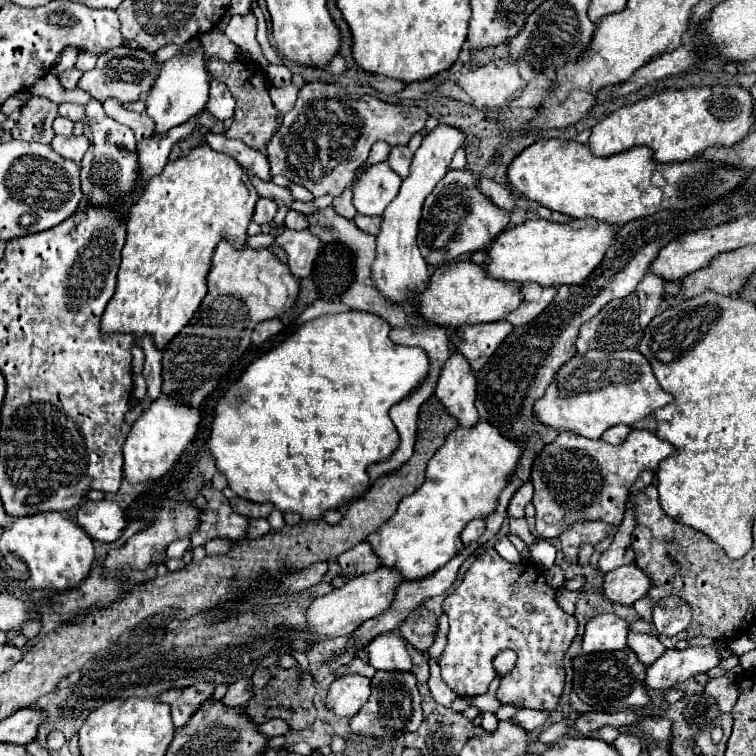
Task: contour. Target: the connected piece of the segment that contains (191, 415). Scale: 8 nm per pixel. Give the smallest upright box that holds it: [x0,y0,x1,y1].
[123,397,201,485]

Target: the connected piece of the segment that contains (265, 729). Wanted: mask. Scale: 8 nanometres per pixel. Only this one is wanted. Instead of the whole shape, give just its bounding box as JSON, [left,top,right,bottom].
[261,721,289,737]

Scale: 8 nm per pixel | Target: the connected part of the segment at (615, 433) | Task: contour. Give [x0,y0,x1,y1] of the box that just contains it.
[601,425,631,445]

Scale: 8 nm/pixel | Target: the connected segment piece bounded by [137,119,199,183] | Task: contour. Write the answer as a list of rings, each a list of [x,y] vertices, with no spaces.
[[[185,121],[185,125],[177,125],[171,131],[163,133],[163,135],[153,135],[145,141],[141,141],[137,145],[139,151],[139,167],[141,167],[141,181],[149,181],[151,177],[159,175],[161,169],[167,163],[167,155],[171,151],[171,147],[175,143],[179,143],[181,139],[189,137],[193,133],[193,129],[199,129],[199,123],[193,121]]]

